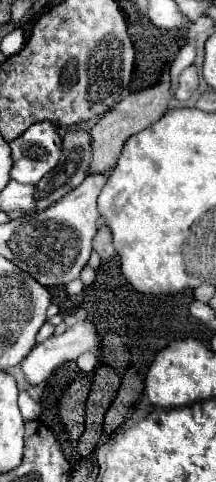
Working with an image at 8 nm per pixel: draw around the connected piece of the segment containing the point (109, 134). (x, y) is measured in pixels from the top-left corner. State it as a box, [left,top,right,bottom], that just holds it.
[90,67,172,173]

